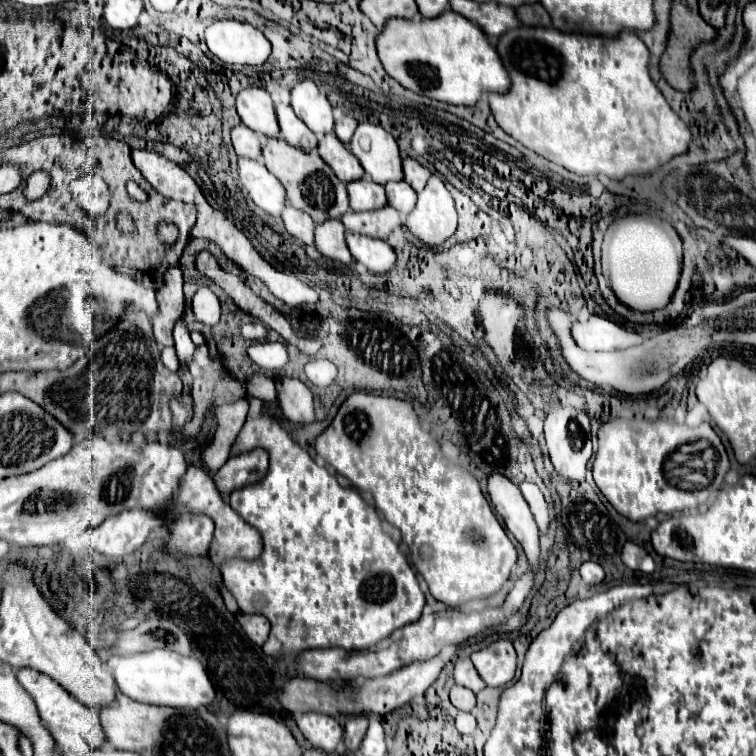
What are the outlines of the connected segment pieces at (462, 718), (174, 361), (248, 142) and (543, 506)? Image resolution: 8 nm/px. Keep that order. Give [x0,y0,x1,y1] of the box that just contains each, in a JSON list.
[[454,708,476,739],[162,348,178,372],[230,124,260,160],[522,484,550,534]]

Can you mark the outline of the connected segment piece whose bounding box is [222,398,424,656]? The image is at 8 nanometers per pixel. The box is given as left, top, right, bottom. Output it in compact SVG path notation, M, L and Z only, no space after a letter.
M248 398L250 412L240 430L244 450L264 448L270 452L266 476L250 486L230 494L230 506L254 526L264 542L264 552L256 562L224 562L222 578L246 614L264 614L270 624L270 636L262 650L266 654L296 654L306 648L344 648L362 650L388 638L396 628L416 622L424 608L424 594L406 556L390 534L382 530L376 510L362 500L358 490L344 488L310 454L300 448L288 432L270 416L262 414L262 402Z

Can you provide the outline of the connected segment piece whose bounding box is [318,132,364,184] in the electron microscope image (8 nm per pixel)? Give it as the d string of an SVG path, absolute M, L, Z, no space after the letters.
M328 132L320 138L318 154L344 184L348 184L350 180L360 180L364 176L364 170L356 156L338 140L334 132Z

